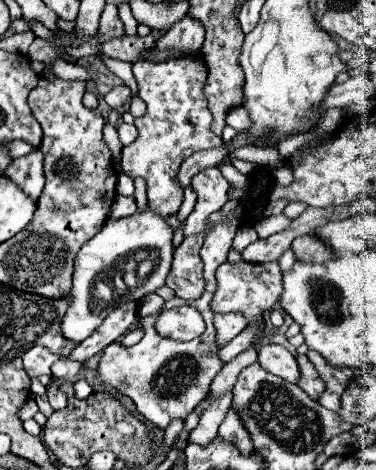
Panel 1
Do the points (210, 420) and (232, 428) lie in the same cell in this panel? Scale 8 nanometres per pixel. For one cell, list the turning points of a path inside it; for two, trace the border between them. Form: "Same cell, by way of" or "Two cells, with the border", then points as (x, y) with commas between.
Two cells, with the border (217, 435), (217, 433), (219, 432), (220, 424), (222, 423), (222, 420), (224, 420), (225, 418), (226, 412), (228, 412), (228, 410), (232, 406)

